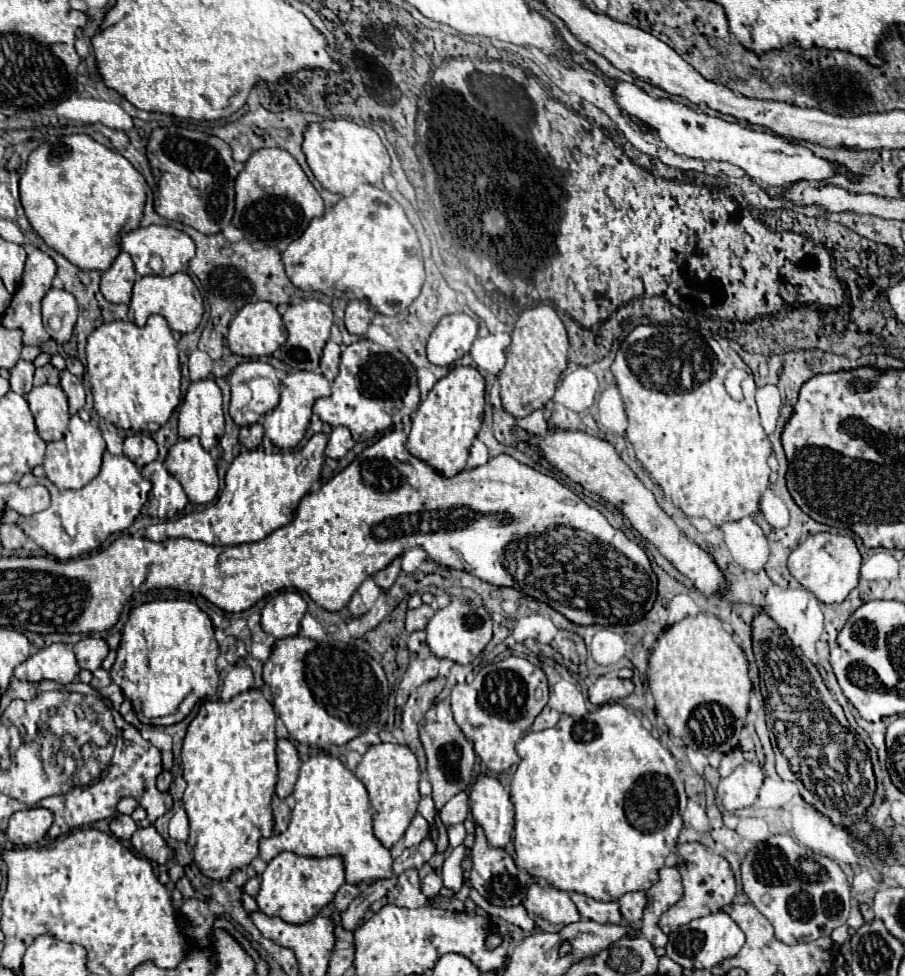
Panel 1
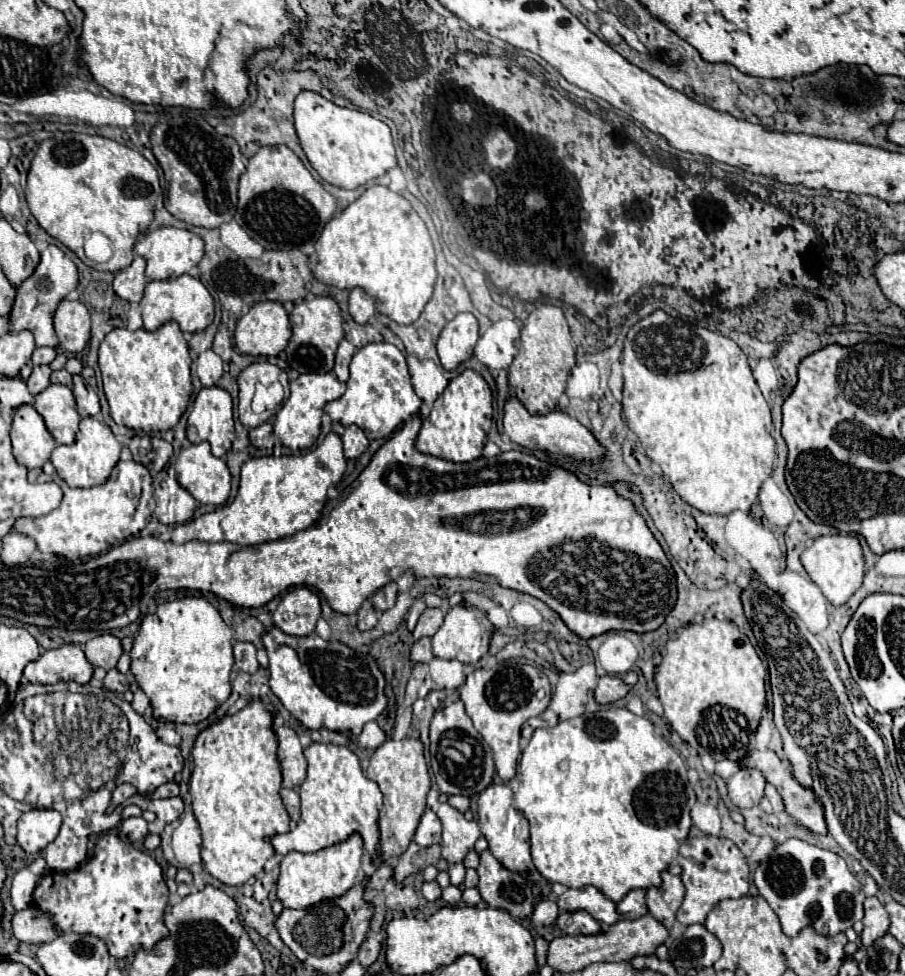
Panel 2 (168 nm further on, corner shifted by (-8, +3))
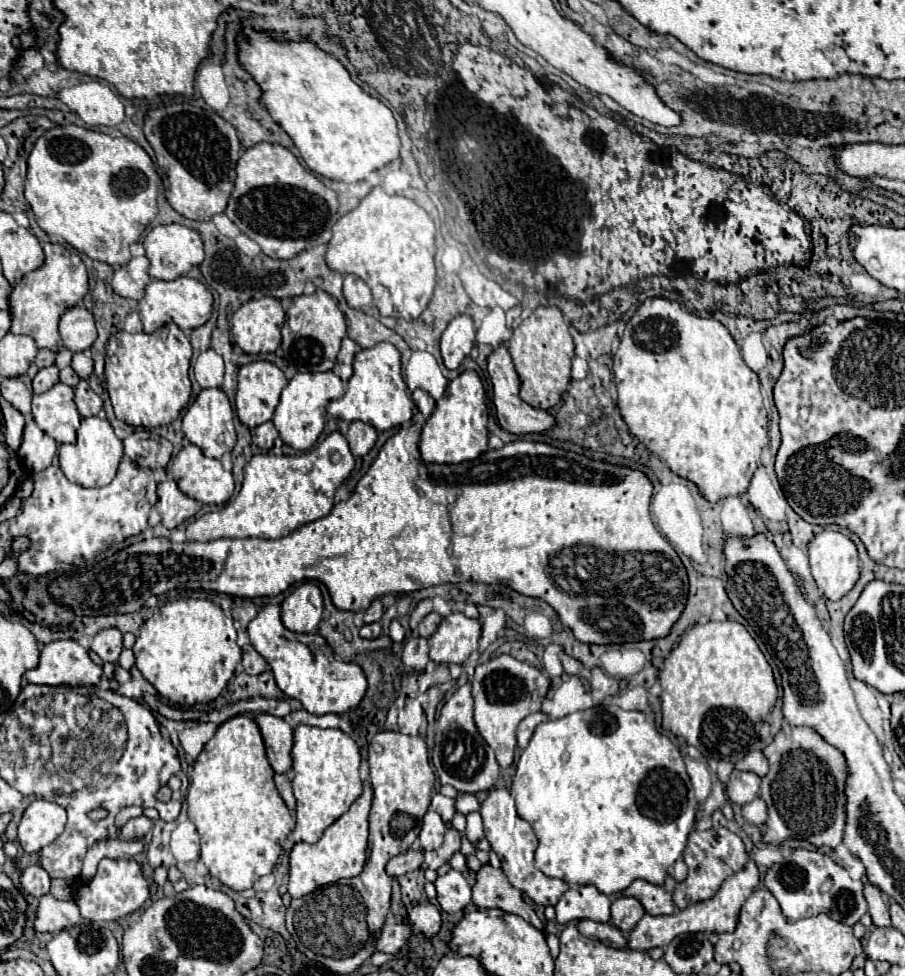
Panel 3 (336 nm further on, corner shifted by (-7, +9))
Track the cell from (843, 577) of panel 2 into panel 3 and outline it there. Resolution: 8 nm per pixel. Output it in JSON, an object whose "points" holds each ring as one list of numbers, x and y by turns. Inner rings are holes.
{"points":[[824,531,824,533,816,535,808,545,808,557,810,557,812,577,816,579,822,595,830,601,838,601,840,597,844,597,856,585,856,581,860,577,858,549,852,543,852,539,848,539,846,535,842,535,838,531]]}

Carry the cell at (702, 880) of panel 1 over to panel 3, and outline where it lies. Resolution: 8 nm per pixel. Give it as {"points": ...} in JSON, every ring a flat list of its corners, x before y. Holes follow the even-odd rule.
{"points":[[724,827,708,831,692,831,688,835,688,845,684,849,684,863,688,865,688,875,682,883,678,883,674,891,674,905,678,909,686,909,692,903,712,899,720,889,720,885,726,881,726,877,744,869,744,865,748,863,748,853,744,849,742,839]]}

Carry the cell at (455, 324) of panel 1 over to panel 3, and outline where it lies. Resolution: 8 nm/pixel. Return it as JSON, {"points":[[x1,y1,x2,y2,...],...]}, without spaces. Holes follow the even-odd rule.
{"points":[[460,315,454,317,448,327,442,333,440,339,440,351,442,351,442,359,444,365,448,369,458,369,460,363,464,361,464,357,470,355,472,347,474,347,474,321,468,315]]}

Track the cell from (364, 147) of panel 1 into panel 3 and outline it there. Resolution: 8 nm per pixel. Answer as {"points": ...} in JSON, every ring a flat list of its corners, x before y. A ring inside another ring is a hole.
{"points":[[246,29,244,33,248,35,248,41,240,43,240,55,238,55,242,67,248,69,250,75,256,79,256,83,262,87,264,91,262,103,270,111,272,119,278,121,280,127,292,137,302,159,316,175,334,181,356,183,362,181,368,173,382,169,386,163,398,159,400,137,392,111,378,99,364,93,350,79,350,73,342,67,342,63,338,63,332,55,316,49,316,45,308,41,284,43,284,41,272,41,268,35,256,33,252,29]]}

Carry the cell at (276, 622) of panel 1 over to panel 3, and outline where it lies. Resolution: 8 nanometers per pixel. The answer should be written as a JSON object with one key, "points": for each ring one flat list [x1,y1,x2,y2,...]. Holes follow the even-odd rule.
{"points":[[300,583,282,601,282,623,294,633,312,633,322,619,322,593,314,583]]}

